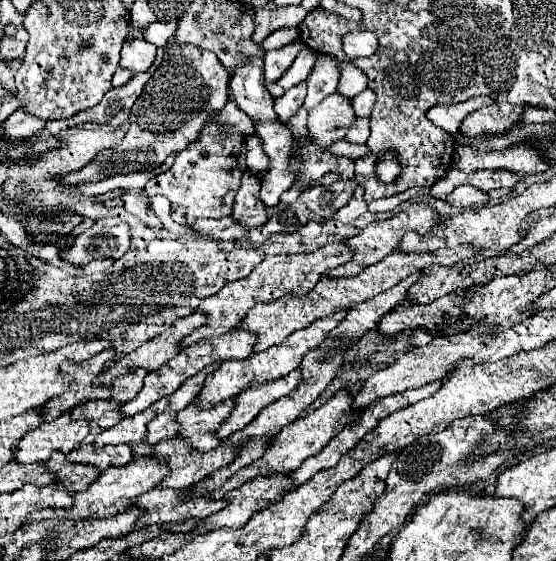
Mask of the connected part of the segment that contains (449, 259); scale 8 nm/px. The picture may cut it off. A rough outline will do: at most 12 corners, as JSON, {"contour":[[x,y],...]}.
{"contour":[[476,247],[392,251],[356,277],[320,275],[306,295],[258,303],[240,323],[254,351],[358,305],[430,263],[466,263]]}

